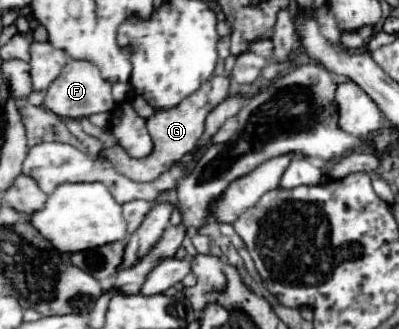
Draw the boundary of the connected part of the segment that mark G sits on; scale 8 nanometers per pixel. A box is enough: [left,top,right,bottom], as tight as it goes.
[101,76,229,182]

